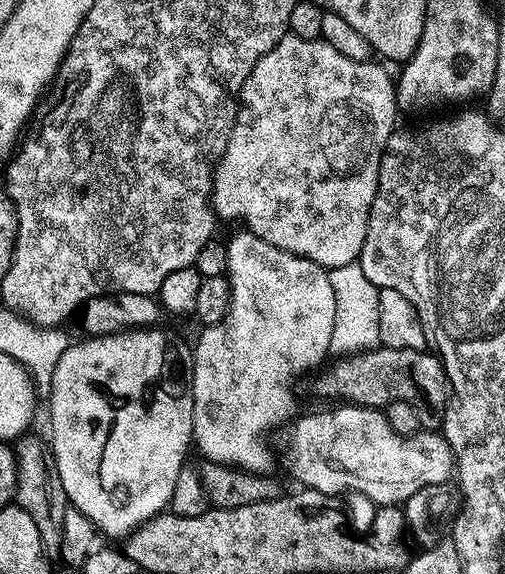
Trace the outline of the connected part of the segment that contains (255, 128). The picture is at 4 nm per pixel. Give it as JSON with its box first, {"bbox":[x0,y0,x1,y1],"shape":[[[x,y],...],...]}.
{"bbox":[213,33,398,272],"shape":[[[288,33],[284,38],[259,60],[241,89],[237,107],[237,123],[231,132],[231,140],[227,144],[227,152],[223,152],[220,162],[214,171],[213,203],[218,219],[242,218],[244,225],[255,236],[267,240],[267,244],[275,244],[275,248],[283,248],[283,252],[291,252],[295,256],[303,256],[315,264],[324,266],[330,272],[341,270],[358,261],[361,257],[363,240],[367,240],[367,220],[371,216],[371,204],[375,200],[381,158],[387,152],[389,138],[395,133],[398,125],[397,88],[394,79],[380,66],[377,60],[360,62],[343,56],[331,44],[318,40],[303,40],[299,36]]]}

